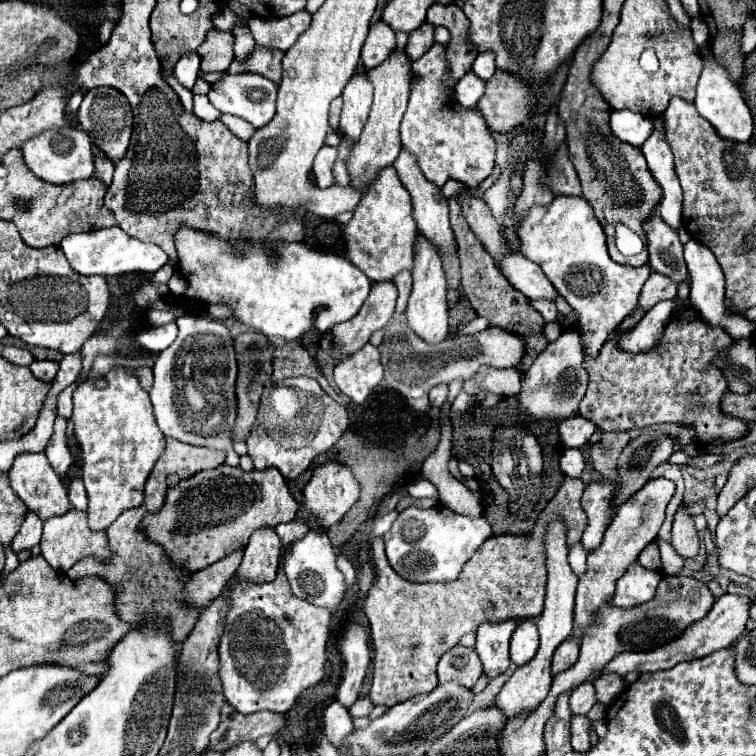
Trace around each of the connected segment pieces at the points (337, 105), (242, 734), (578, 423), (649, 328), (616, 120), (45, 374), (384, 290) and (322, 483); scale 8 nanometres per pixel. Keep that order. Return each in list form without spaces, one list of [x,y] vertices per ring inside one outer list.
[[[334,98],[330,104],[330,126],[334,130],[338,130],[338,122],[340,122],[340,112],[342,112],[342,98]]]
[[[230,704],[222,706],[222,722],[212,732],[210,748],[224,752],[230,746],[244,742],[244,740],[256,740],[264,734],[276,734],[286,726],[286,714],[276,712],[254,712],[254,714],[240,714]]]
[[[568,418],[558,428],[560,440],[566,448],[582,448],[588,444],[590,436],[596,432],[596,426],[586,418]]]
[[[660,302],[656,306],[652,306],[644,318],[632,328],[632,332],[628,332],[626,336],[620,338],[620,348],[628,350],[628,352],[646,352],[652,350],[658,340],[660,334],[664,330],[664,324],[670,320],[668,316],[674,310],[674,302]]]
[[[622,110],[622,112],[610,112],[610,130],[612,134],[622,140],[628,142],[632,146],[642,146],[646,142],[646,138],[652,134],[652,122],[646,116],[634,114],[630,110]]]
[[[34,360],[34,364],[30,366],[32,374],[42,380],[42,382],[52,382],[56,372],[58,372],[58,362],[52,360]]]
[[[376,282],[376,284],[372,286],[372,290],[370,290],[368,300],[364,302],[364,308],[360,308],[360,312],[358,312],[352,320],[344,322],[344,324],[338,324],[338,326],[332,328],[330,332],[322,334],[320,340],[318,340],[318,348],[324,350],[324,352],[330,352],[330,354],[332,354],[332,352],[336,352],[336,354],[346,354],[346,356],[348,356],[348,354],[354,354],[354,352],[360,350],[364,344],[368,344],[372,332],[384,328],[384,326],[390,322],[390,318],[392,318],[392,314],[394,314],[396,298],[398,298],[398,290],[396,290],[396,286],[394,286],[392,282]]]
[[[326,462],[326,464],[314,468],[310,482],[302,488],[302,496],[304,496],[304,500],[300,504],[300,510],[308,510],[316,518],[316,522],[322,530],[330,530],[356,504],[356,500],[360,496],[360,484],[348,466],[344,466],[340,462]]]

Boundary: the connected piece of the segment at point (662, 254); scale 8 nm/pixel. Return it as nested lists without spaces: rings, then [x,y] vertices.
[[[656,212],[650,214],[642,224],[648,238],[650,266],[654,272],[670,276],[676,284],[688,278],[686,262],[682,256],[682,242],[678,240],[678,230],[668,226]]]

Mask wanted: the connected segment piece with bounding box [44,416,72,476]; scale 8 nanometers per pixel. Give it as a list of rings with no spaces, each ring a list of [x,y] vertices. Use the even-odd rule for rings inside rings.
[[[60,416],[54,422],[54,434],[52,434],[44,454],[50,460],[50,464],[58,476],[64,476],[68,472],[68,468],[72,464],[72,456],[70,456],[70,450],[66,444],[66,420]]]

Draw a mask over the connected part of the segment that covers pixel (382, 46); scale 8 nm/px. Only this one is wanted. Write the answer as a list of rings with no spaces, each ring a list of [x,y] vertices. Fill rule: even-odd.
[[[378,20],[376,24],[370,26],[368,38],[364,42],[362,48],[362,64],[370,70],[376,68],[378,64],[382,64],[390,52],[396,48],[396,38],[392,28],[388,28],[388,24],[384,24],[384,20]]]

